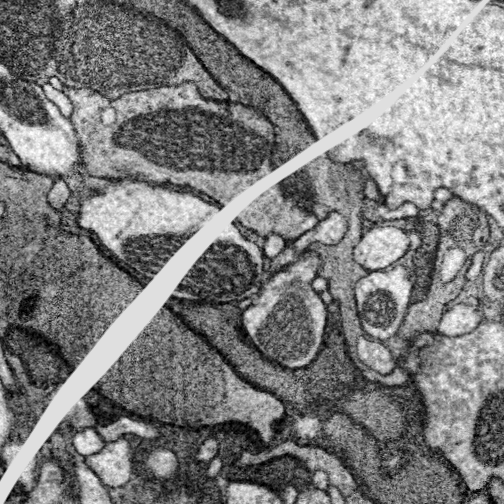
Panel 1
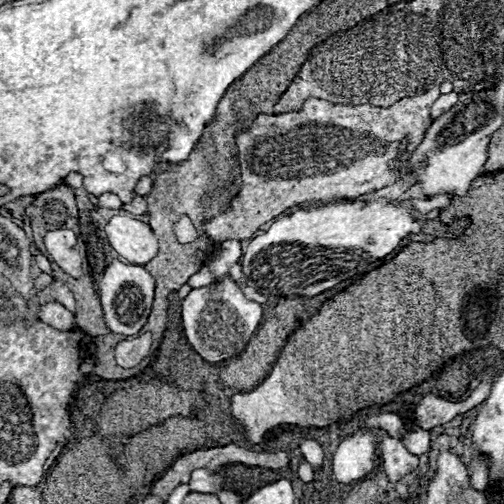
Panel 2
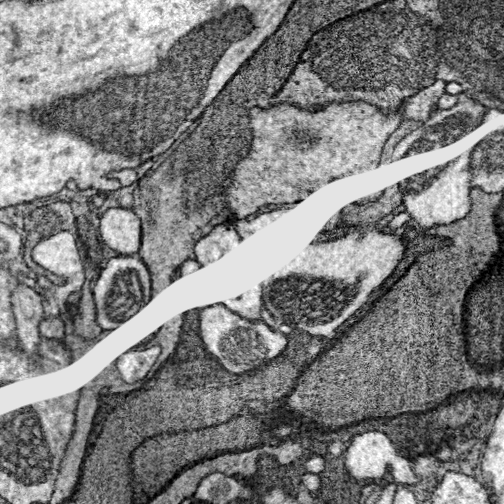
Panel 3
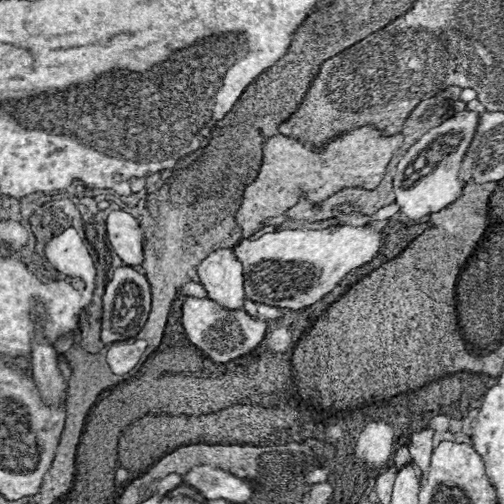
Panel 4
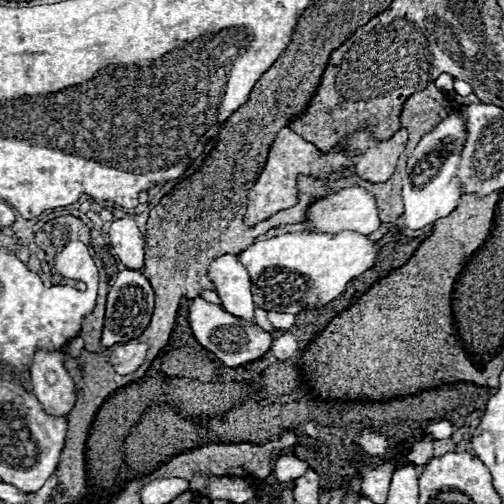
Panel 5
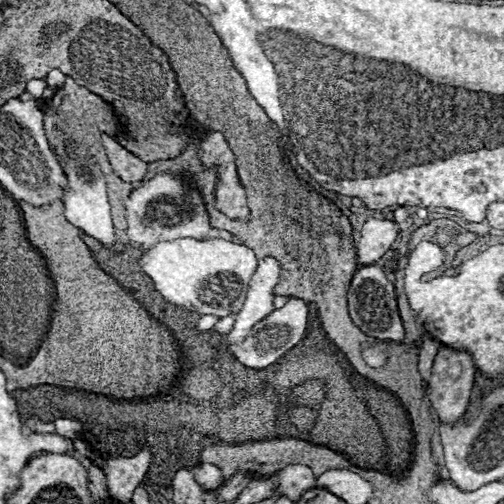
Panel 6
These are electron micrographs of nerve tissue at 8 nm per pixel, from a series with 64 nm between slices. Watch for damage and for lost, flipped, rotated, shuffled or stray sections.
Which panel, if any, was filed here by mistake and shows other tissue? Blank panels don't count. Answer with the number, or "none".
none

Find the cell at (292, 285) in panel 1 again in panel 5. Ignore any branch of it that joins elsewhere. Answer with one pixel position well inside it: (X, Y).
(234, 342)

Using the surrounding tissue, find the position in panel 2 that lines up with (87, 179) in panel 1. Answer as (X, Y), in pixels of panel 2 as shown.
(415, 185)

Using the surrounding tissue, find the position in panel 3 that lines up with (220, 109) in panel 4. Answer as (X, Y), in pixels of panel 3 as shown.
(216, 94)

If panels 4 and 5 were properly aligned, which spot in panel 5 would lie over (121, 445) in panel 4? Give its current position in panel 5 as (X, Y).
(127, 446)

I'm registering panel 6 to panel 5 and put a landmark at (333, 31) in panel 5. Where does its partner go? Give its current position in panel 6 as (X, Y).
(169, 31)

